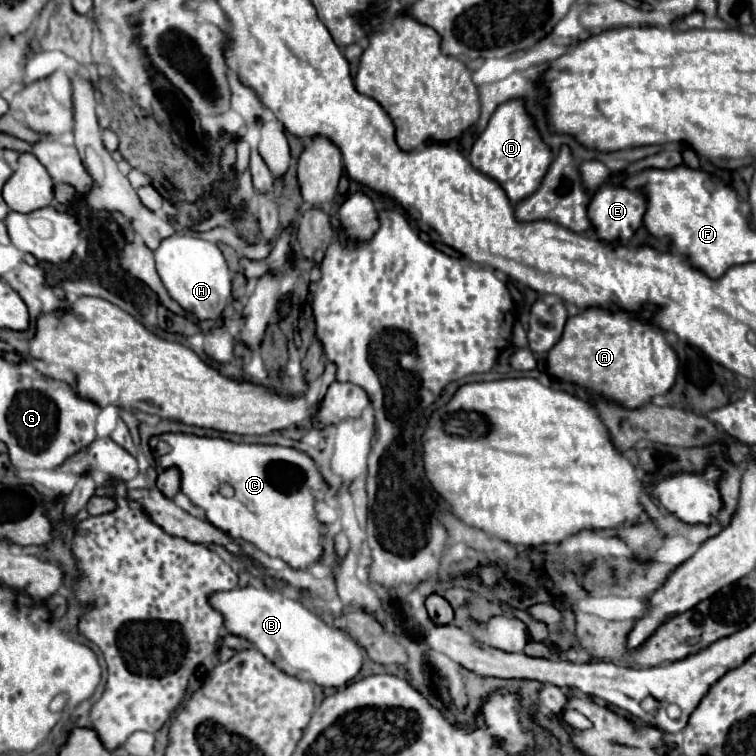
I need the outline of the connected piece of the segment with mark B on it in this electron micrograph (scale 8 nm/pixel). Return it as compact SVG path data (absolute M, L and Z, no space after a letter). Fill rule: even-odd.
M248 585L248 587L238 587L232 591L222 591L210 597L210 603L214 609L218 609L224 619L226 627L244 639L248 639L256 649L260 649L276 667L286 671L288 675L294 675L302 681L314 681L316 685L322 687L344 687L348 685L362 669L364 661L364 649L358 645L356 639L352 639L346 631L336 629L328 623L324 623L316 613L306 609L300 601L284 597L280 591L268 589L268 587L258 587L258 585Z

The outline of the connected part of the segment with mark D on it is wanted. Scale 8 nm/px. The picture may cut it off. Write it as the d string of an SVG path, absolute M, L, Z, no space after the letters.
M522 97L510 99L496 109L486 131L478 137L470 151L470 163L484 175L498 181L512 203L518 203L538 189L552 159L554 151L544 143L542 133L536 127L536 119L526 113Z

